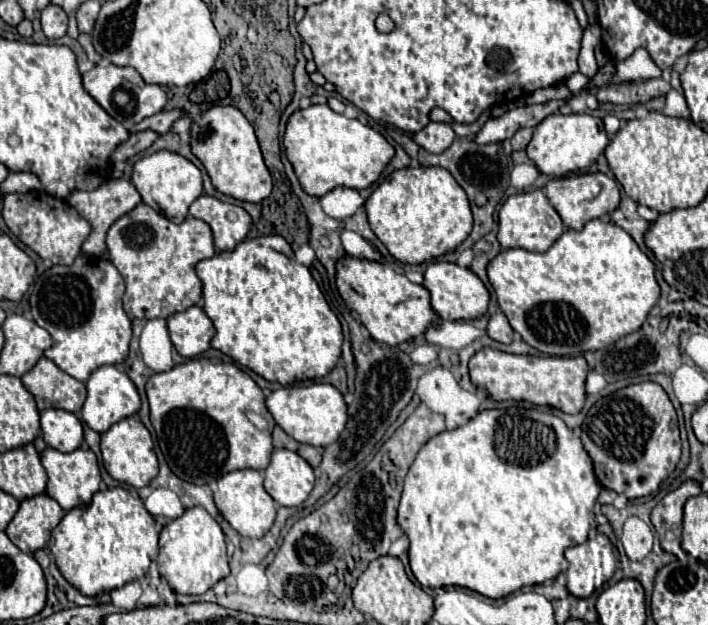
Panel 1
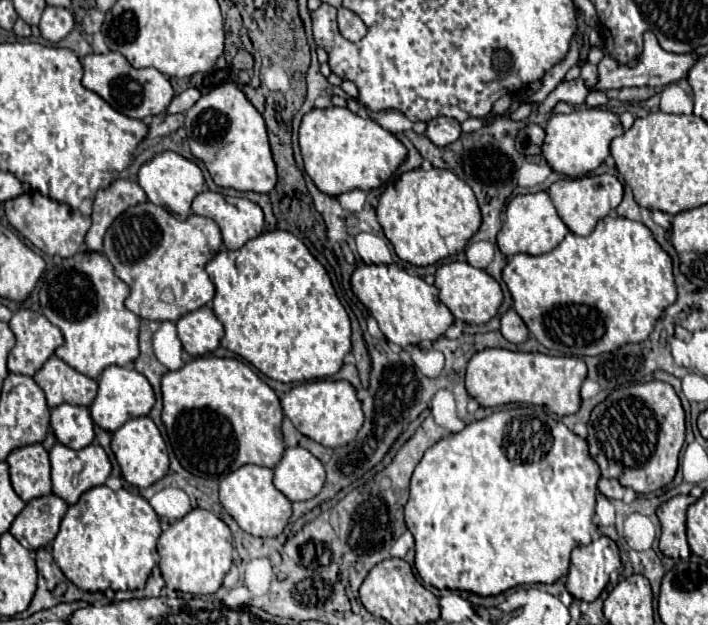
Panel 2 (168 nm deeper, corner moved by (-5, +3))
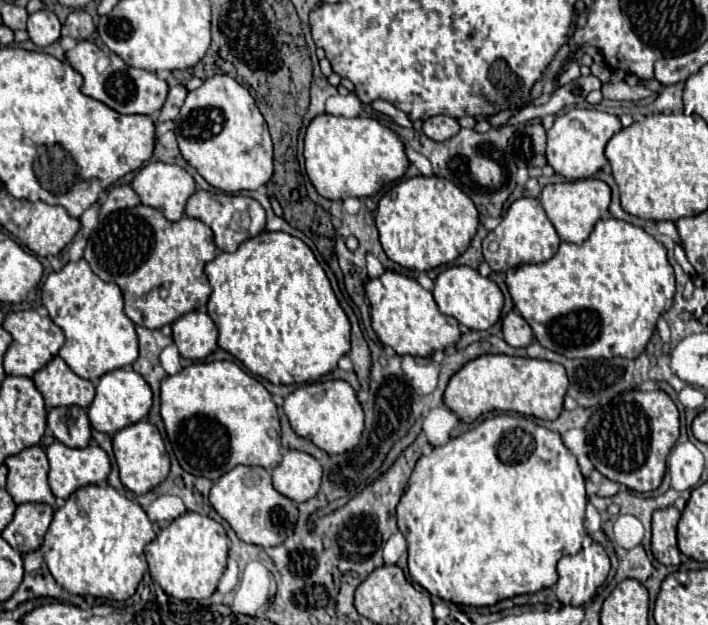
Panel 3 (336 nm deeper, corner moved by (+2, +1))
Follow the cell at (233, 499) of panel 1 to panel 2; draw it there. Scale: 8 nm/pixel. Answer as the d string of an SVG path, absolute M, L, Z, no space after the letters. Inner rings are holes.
M245 464L221 480L219 502L233 516L233 520L241 526L241 530L245 530L251 536L261 536L261 538L279 536L283 528L287 526L293 512L291 500L273 486L273 470L255 466L255 464Z

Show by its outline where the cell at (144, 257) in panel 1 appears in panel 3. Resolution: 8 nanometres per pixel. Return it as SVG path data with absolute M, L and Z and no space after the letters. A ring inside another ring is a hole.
M138 204L110 214L98 224L96 232L88 238L84 260L88 260L92 272L96 272L104 282L116 282L120 286L124 294L124 312L134 324L144 328L162 328L178 320L182 314L202 310L206 306L212 286L204 274L204 264L214 258L214 250L212 230L204 222L188 216L182 216L178 222L170 222L160 210Z

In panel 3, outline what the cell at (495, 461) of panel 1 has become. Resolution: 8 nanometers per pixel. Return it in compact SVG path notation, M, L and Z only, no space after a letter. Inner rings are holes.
M498 414L498 416L486 418L472 430L464 432L462 436L452 438L448 444L434 448L426 456L420 456L420 460L416 462L416 468L408 480L408 486L400 498L400 504L398 504L398 528L408 540L410 578L416 584L420 584L422 588L426 588L432 596L440 596L442 600L448 600L454 604L466 604L466 606L492 606L504 598L550 588L558 580L558 574L556 574L558 560L565 555L577 554L582 548L590 546L593 542L584 530L587 503L584 476L580 472L578 458L564 446L558 432L544 428L544 426L536 424L532 418L526 418L522 414Z

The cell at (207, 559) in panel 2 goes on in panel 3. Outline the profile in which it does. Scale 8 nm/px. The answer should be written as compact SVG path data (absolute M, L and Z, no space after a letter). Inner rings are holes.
M186 512L184 516L178 516L168 528L164 528L144 548L144 554L152 580L158 582L168 596L178 600L210 598L226 568L228 536L222 524L216 520L196 512Z

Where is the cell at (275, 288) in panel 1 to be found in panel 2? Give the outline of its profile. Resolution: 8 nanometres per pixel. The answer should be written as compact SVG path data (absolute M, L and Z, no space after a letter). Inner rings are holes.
M273 230L239 250L221 250L207 266L215 284L213 312L225 328L221 346L279 382L333 376L351 350L351 322L325 266L291 232Z

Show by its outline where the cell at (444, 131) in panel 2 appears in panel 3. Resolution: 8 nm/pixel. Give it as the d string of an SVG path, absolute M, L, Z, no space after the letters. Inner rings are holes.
M432 116L432 118L424 120L422 130L428 138L432 138L436 142L444 142L460 132L460 124L458 124L458 120L448 118L448 116Z

